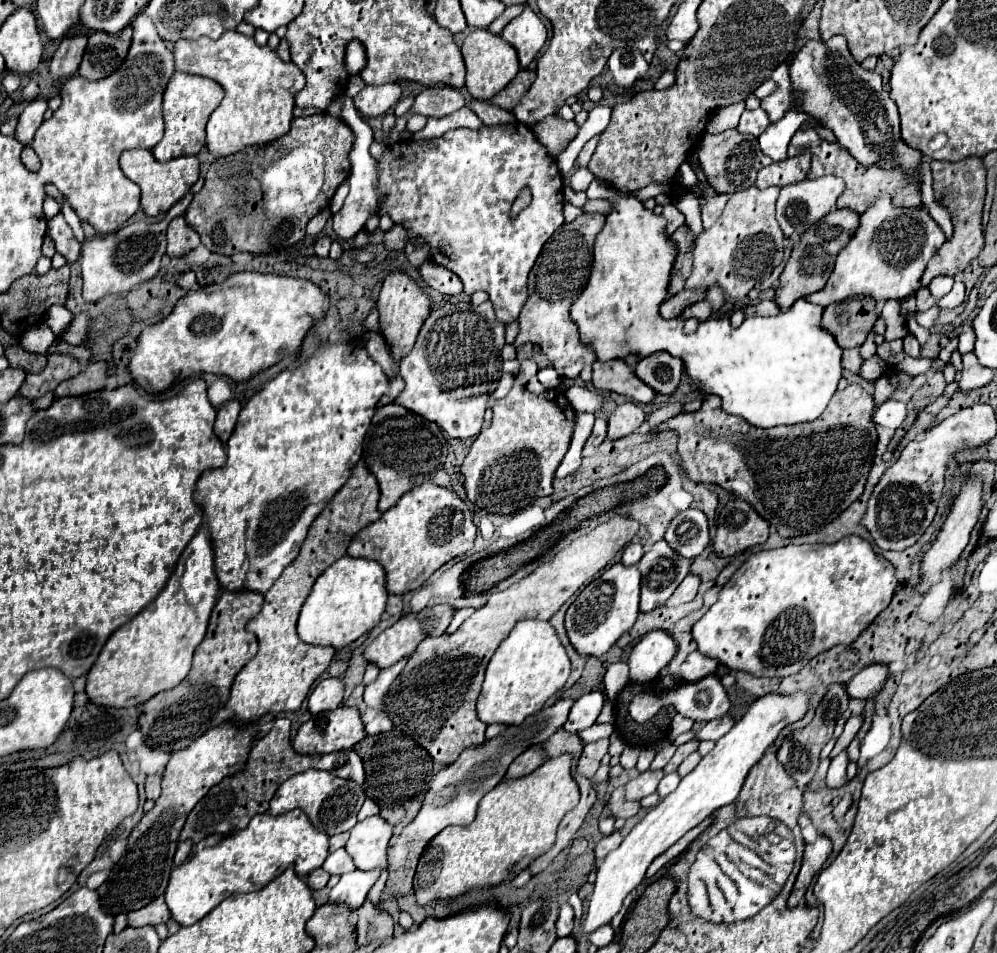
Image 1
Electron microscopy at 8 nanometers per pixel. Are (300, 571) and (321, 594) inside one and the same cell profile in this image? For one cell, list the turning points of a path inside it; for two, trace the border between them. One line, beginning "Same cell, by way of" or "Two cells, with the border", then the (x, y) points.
Two cells, with the border (296, 625), (301, 608), (305, 600), (307, 600), (307, 596), (311, 593), (317, 578), (329, 566), (332, 566), (339, 558), (342, 558)

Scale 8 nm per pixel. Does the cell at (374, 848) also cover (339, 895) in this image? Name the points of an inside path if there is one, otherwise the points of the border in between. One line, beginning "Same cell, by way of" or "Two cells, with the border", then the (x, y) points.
Two cells, with the border (356, 869), (367, 871), (379, 867), (381, 870), (380, 877), (371, 888), (371, 891), (368, 895), (368, 899)

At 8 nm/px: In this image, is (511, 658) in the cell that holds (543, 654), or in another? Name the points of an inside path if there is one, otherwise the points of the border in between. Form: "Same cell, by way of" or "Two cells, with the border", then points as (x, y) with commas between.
Same cell, by way of (535, 671)

